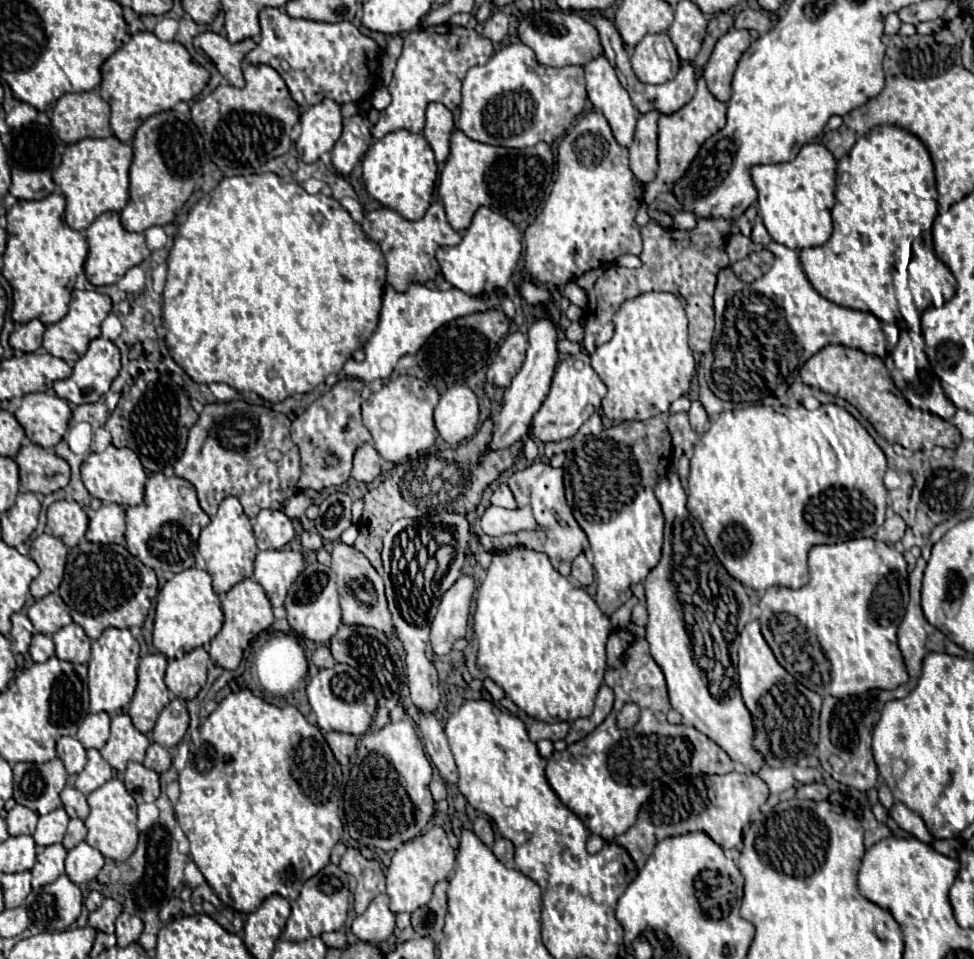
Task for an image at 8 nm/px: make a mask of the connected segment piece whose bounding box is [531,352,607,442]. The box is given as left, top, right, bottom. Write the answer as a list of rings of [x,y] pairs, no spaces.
[[[585,352],[567,356],[555,366],[551,390],[543,406],[539,408],[539,412],[533,416],[533,424],[531,424],[533,438],[541,442],[559,442],[563,438],[573,436],[581,428],[581,424],[601,408],[601,400],[605,394],[607,394],[607,388],[597,376],[597,372],[591,368],[589,356]]]

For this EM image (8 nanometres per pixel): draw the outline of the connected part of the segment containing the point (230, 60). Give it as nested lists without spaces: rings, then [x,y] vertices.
[[[201,32],[195,36],[193,46],[203,50],[213,64],[217,66],[219,74],[235,88],[243,88],[243,72],[241,72],[241,62],[249,50],[255,48],[255,42],[251,38],[231,44],[227,38],[215,34],[215,32]]]

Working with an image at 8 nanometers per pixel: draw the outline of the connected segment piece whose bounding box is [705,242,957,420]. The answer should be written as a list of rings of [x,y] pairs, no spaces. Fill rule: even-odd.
[[[771,242],[771,252],[775,254],[773,268],[751,284],[737,280],[729,268],[721,270],[717,278],[715,314],[719,324],[729,328],[733,338],[711,342],[713,362],[705,366],[705,378],[715,396],[735,404],[751,404],[763,400],[765,396],[777,396],[787,404],[787,388],[793,384],[803,360],[809,360],[827,344],[841,344],[879,356],[886,368],[885,358],[891,356],[903,378],[917,376],[895,386],[899,394],[911,402],[911,406],[917,406],[922,411],[937,414],[943,420],[953,418],[957,408],[943,394],[939,378],[930,368],[924,352],[921,326],[915,332],[902,318],[886,324],[871,312],[837,306],[813,290],[795,250]]]

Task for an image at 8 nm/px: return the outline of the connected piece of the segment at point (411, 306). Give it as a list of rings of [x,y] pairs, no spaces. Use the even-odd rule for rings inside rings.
[[[411,284],[407,292],[395,292],[393,288],[385,288],[381,312],[379,312],[379,324],[371,338],[367,340],[367,352],[363,362],[351,362],[343,366],[345,374],[351,378],[359,378],[363,382],[373,382],[377,378],[389,378],[397,360],[405,354],[415,354],[429,336],[443,324],[469,316],[471,312],[487,312],[491,308],[499,308],[499,300],[507,296],[509,292],[505,288],[495,288],[493,292],[485,292],[479,296],[469,296],[457,288],[451,288],[447,292],[441,290],[429,290],[423,284]]]

